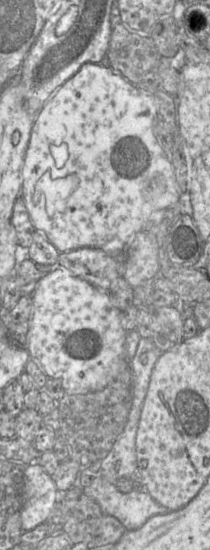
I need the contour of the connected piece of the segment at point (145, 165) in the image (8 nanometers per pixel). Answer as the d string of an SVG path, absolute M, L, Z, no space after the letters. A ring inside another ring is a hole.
M95 63L83 64L79 71L69 78L36 114L21 173L21 196L35 230L41 232L60 253L84 247L101 248L112 239L119 239L127 246L137 232L146 230L152 213L158 210L166 211L169 207L183 201L183 194L179 190L172 163L154 136L153 126L157 118L159 116L153 94L143 92L111 67ZM62 143L67 145L69 156L63 167L58 168L51 150L52 147Z

